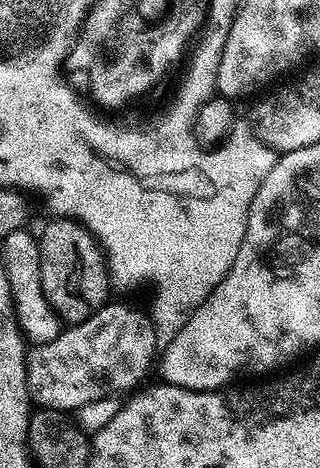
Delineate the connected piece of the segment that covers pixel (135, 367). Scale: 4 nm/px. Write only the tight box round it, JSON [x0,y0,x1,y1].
[27,301,157,412]

